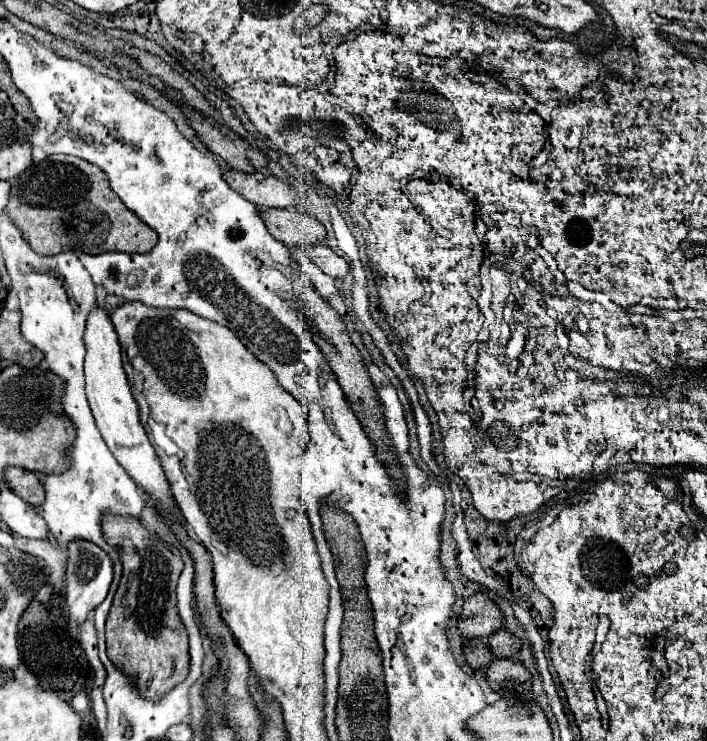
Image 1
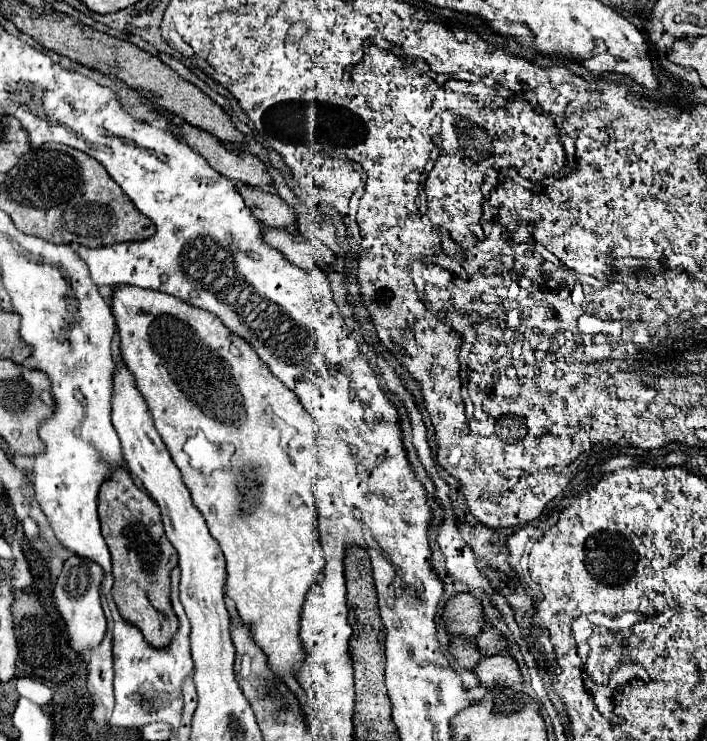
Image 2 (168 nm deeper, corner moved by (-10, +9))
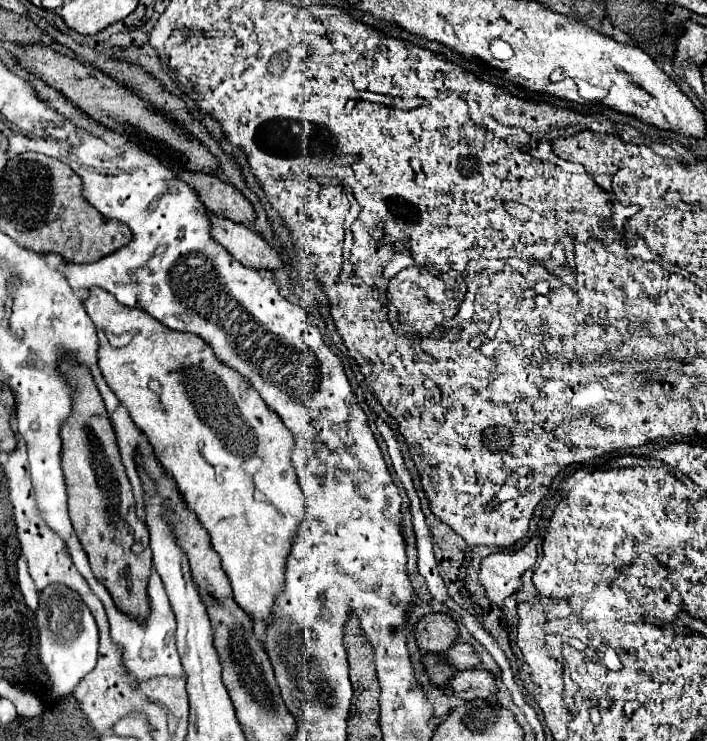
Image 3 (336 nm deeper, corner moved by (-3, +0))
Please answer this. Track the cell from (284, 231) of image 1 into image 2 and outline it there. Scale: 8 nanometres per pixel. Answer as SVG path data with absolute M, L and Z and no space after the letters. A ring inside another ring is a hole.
M235 186L243 196L247 208L253 210L253 216L269 228L295 228L295 212L287 206L277 194L265 192L257 186Z

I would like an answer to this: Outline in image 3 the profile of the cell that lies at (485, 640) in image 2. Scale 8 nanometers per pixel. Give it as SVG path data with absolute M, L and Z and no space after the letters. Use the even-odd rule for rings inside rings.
M458 641L458 643L454 643L454 645L450 647L450 651L444 653L444 655L446 655L448 663L450 663L452 667L456 667L458 671L462 671L462 669L472 669L472 667L480 667L480 665L482 665L482 663L480 663L480 655L474 651L474 647L472 647L470 643Z

